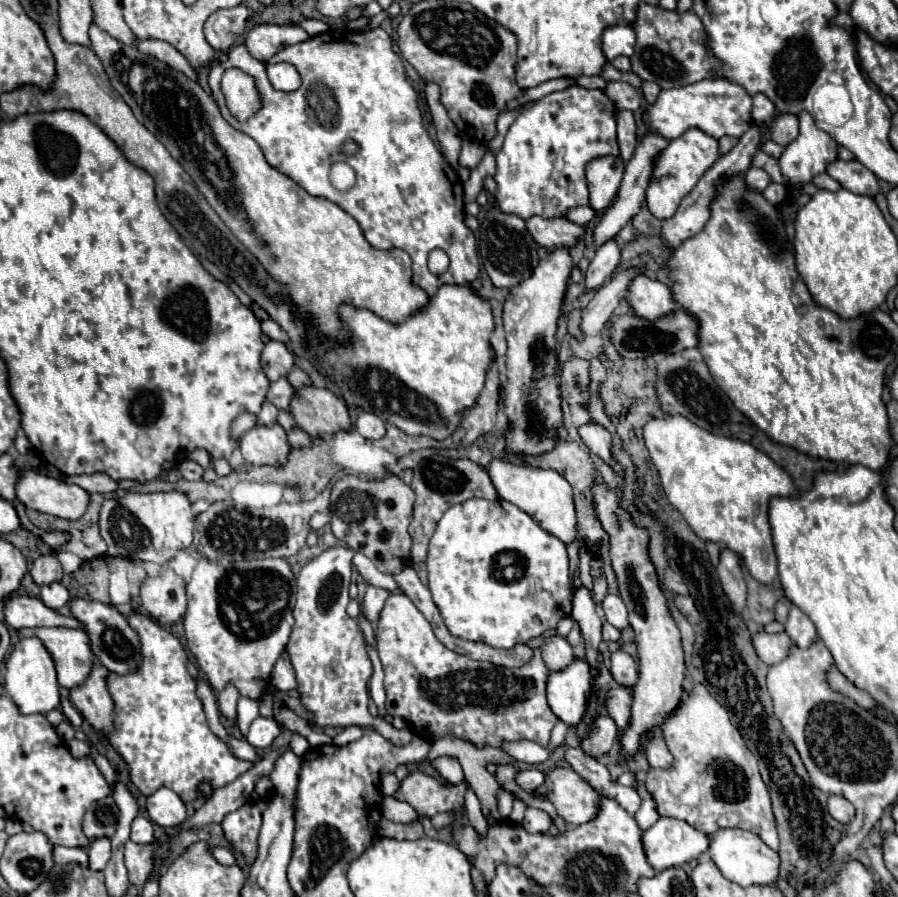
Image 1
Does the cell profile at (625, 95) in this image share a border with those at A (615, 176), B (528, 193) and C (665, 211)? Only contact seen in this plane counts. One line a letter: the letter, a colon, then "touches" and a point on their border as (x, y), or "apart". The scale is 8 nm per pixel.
A: apart
B: touches (608, 97)
C: apart

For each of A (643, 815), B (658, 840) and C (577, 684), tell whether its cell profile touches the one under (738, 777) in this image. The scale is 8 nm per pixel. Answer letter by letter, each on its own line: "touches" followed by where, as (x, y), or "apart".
A: touches (655, 805)
B: touches (687, 823)
C: apart

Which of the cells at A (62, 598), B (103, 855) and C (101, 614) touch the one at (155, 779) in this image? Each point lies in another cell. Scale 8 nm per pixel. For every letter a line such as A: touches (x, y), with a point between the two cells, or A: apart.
A: apart
B: apart
C: touches (140, 649)

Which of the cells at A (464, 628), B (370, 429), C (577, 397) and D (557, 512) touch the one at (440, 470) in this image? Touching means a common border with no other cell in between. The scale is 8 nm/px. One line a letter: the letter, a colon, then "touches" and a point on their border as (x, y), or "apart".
A: touches (446, 510)
B: apart
C: apart
D: touches (492, 483)

